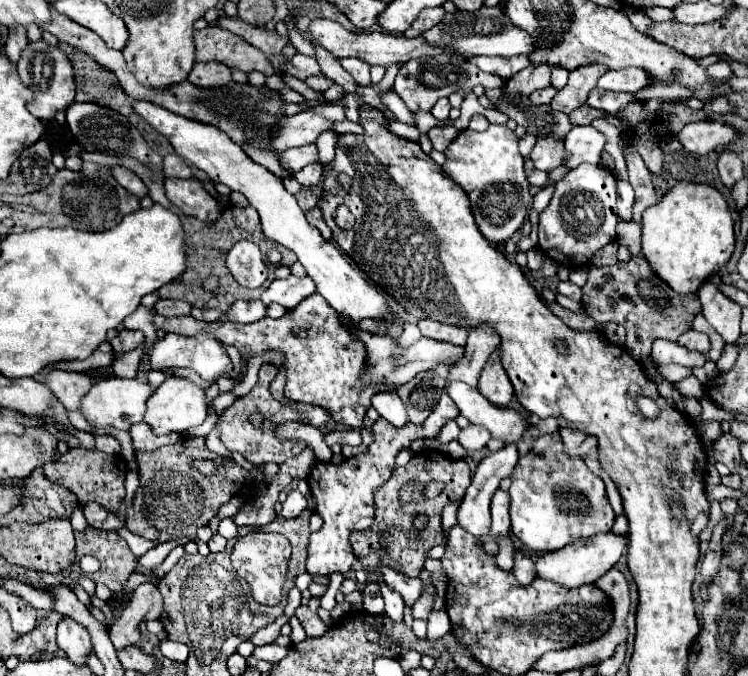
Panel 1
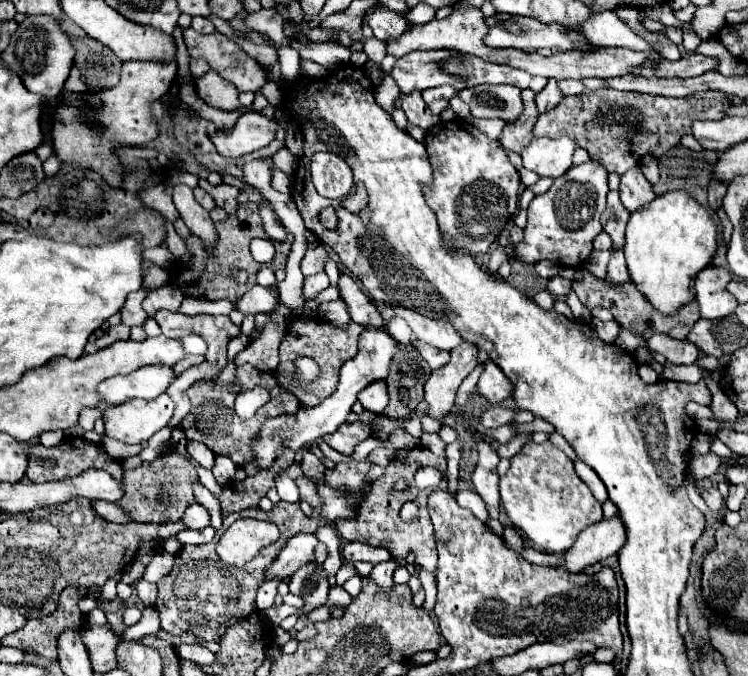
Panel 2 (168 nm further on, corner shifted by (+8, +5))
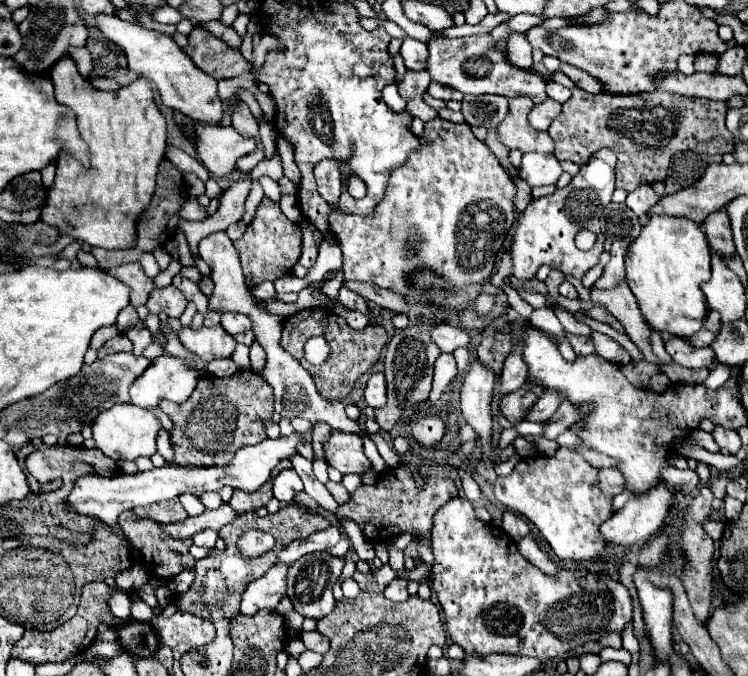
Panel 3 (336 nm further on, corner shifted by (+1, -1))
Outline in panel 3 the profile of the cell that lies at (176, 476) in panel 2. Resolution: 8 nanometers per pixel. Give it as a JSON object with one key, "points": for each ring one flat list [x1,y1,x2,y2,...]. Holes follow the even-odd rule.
{"points":[[177,498,173,500,165,500,165,502,157,502,153,506,143,506,143,508,135,508,133,510,139,518,149,518,155,520,159,524,167,524,167,522,183,522,187,518,187,512,183,510,181,502]]}

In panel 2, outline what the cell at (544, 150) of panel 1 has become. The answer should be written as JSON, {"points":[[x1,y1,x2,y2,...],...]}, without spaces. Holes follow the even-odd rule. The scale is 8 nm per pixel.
{"points":[[612,88,606,90,586,90,578,96,564,96,560,104,540,114,534,136,560,138,570,134,582,146,588,146,588,154,594,160,600,160,608,172,624,174,626,170,640,164,644,156,660,158,670,148,678,146,682,136,692,134,692,122,696,120,720,120,730,108,730,100,724,92,708,90,696,92,686,98,666,98,640,92,618,92]]}

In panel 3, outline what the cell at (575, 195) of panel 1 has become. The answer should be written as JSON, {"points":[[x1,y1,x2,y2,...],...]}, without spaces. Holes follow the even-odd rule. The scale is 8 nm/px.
{"points":[[602,148,591,156,587,164,581,166,571,184,563,190,555,190,551,196,535,198,519,216,517,230,511,244,513,254,513,276,519,280,529,280,535,276,539,266,547,264,561,270,567,276,581,280,581,276,591,270,603,252,605,236,599,230,599,218,603,208,611,202,615,191,615,166,617,157,613,150],[581,230,591,230,597,234,597,242,591,250,583,252,575,246,575,236]]}

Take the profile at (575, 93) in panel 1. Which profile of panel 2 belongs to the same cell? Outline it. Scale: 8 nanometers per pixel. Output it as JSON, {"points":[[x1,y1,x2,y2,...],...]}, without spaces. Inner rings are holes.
{"points":[[552,78,552,80,548,80,546,88,544,88,542,92,536,94,536,106,538,106,538,112,544,114,544,112,552,110,560,100,562,100,562,92,558,90,556,80]]}

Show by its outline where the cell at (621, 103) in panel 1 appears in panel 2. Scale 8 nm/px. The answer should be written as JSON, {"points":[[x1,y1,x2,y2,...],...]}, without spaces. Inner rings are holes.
{"points":[[560,80,560,92,564,96,574,96,574,94,584,92,584,86,580,80]]}

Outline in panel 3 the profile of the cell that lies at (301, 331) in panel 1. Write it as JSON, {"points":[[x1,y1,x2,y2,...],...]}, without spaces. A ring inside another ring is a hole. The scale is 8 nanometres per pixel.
{"points":[[221,324,201,326,199,330,181,328,177,336,185,348,197,352,205,362,211,362,215,358,229,358,237,345,233,336,227,334]]}

